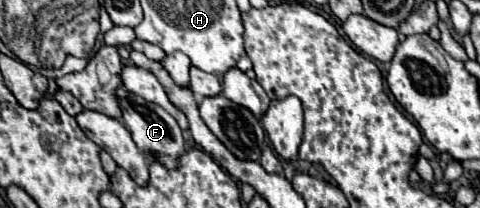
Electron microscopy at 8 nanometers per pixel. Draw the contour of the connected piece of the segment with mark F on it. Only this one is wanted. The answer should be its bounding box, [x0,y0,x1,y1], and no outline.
[117,88,187,168]

